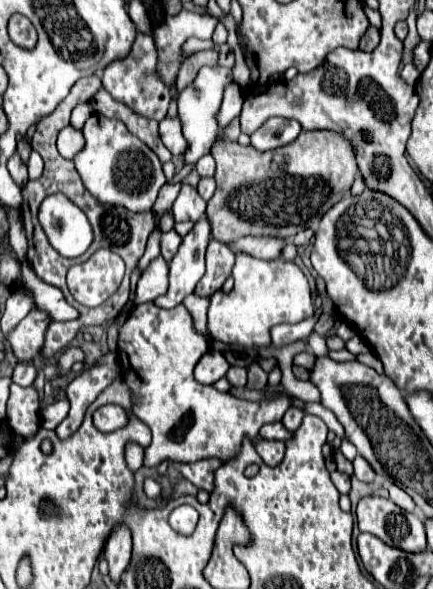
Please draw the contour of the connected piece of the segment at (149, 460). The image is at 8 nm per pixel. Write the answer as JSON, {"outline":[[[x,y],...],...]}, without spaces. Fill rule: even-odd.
{"outline":[[[142,303],[132,309],[122,325],[118,337],[122,379],[132,393],[134,415],[152,431],[152,443],[144,449],[144,467],[156,467],[162,461],[194,463],[208,457],[228,461],[238,453],[244,437],[254,439],[264,423],[280,421],[290,407],[290,397],[282,385],[276,389],[266,387],[268,391],[280,391],[282,397],[262,403],[246,403],[232,393],[200,385],[193,372],[198,359],[208,351],[206,343],[194,331],[192,317],[184,305],[162,309],[154,303]],[[252,405],[254,409],[250,409]]]}

